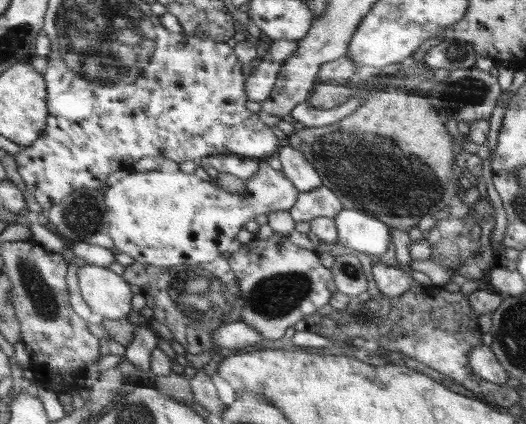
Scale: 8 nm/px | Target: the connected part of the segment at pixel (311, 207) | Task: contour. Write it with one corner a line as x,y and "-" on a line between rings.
321,185
319,188
300,193
299,199
289,210
295,223
308,222
319,217
334,219
343,209
342,202
328,187

